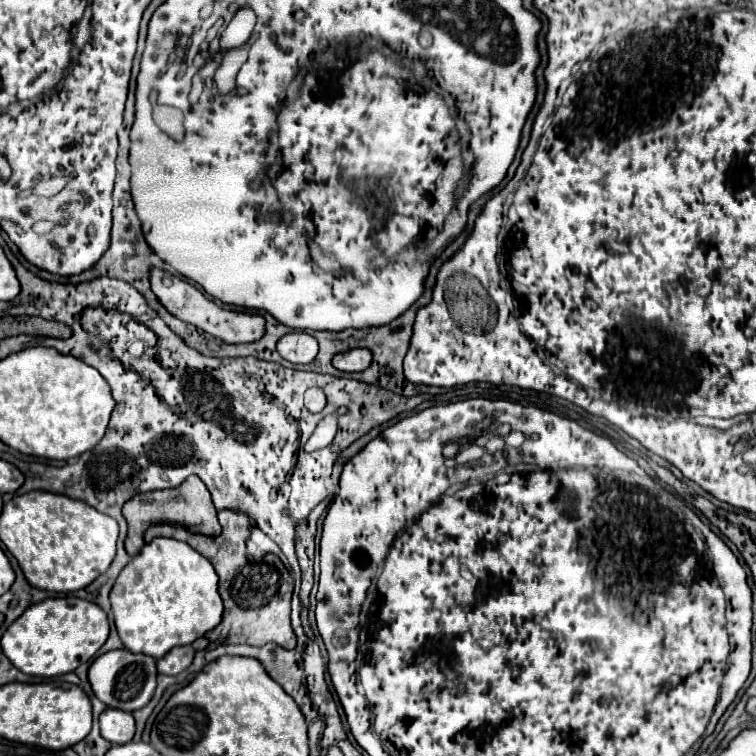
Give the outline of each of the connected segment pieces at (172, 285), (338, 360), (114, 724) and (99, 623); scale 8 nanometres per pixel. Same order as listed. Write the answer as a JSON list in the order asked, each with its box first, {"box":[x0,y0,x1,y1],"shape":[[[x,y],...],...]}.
[{"box":[150,267,264,343],"shape":[[[152,267],[150,285],[154,295],[160,299],[160,303],[178,319],[196,325],[198,329],[226,341],[226,343],[250,343],[260,337],[264,337],[264,317],[260,313],[248,313],[248,311],[232,311],[226,307],[220,307],[216,301],[208,299],[204,293],[200,293],[194,285],[188,281],[174,277],[172,273]]]},{"box":[332,349,372,373],"shape":[[[352,349],[352,351],[344,351],[344,353],[336,355],[332,363],[340,371],[348,371],[348,373],[364,371],[372,363],[372,353],[368,349]]]},{"box":[100,707,136,745],"shape":[[[112,707],[102,711],[102,715],[100,715],[100,733],[112,745],[122,745],[122,743],[132,741],[134,731],[136,731],[136,725],[134,725],[132,713],[112,709]]]},{"box":[2,597,110,677],"shape":[[[78,597],[44,599],[24,611],[4,633],[2,649],[12,665],[26,675],[56,677],[74,671],[80,663],[92,659],[106,643],[110,623],[106,613],[90,601]]]}]

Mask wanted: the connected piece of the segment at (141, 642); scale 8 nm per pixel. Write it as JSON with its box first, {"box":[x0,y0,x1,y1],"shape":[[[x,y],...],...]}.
{"box":[110,537,222,657],"shape":[[[156,537],[118,575],[110,591],[112,615],[124,647],[132,653],[164,657],[172,647],[190,645],[222,621],[218,575],[212,563],[188,543]]]}

